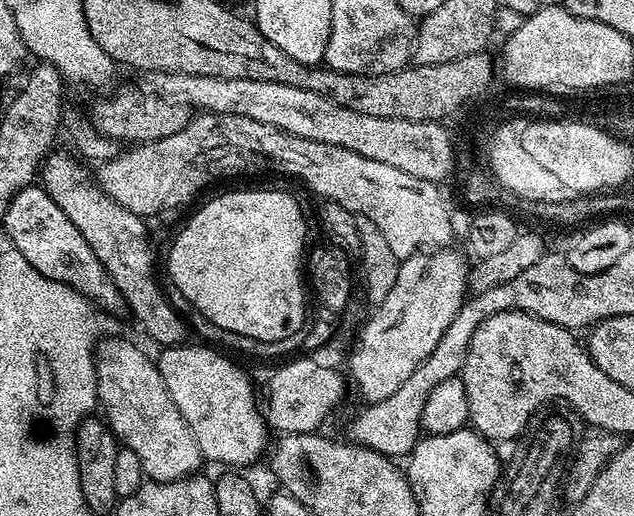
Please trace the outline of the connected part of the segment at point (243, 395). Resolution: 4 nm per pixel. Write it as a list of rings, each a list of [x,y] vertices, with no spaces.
[[[193,342],[174,344],[163,349],[158,356],[162,382],[166,382],[166,390],[170,390],[170,398],[174,398],[174,406],[182,414],[182,418],[190,426],[194,434],[194,442],[198,442],[198,450],[205,461],[217,460],[220,466],[244,466],[252,464],[260,455],[265,455],[269,447],[270,429],[265,421],[263,411],[258,407],[258,396],[252,389],[252,380],[232,360],[227,360],[223,351],[212,348],[199,348]]]

